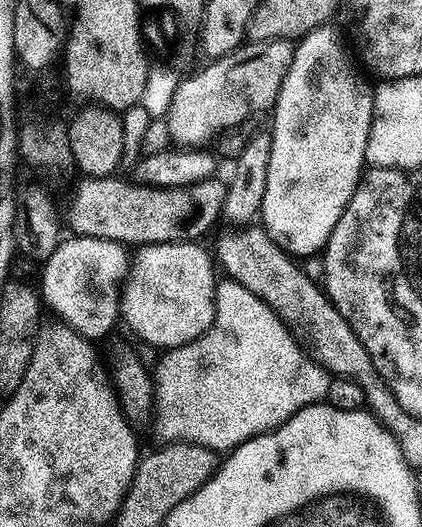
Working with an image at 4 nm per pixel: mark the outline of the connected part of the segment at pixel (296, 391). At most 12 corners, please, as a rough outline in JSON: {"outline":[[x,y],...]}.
{"outline":[[266,301],[162,352],[161,441],[232,451],[324,402],[330,374]]}

